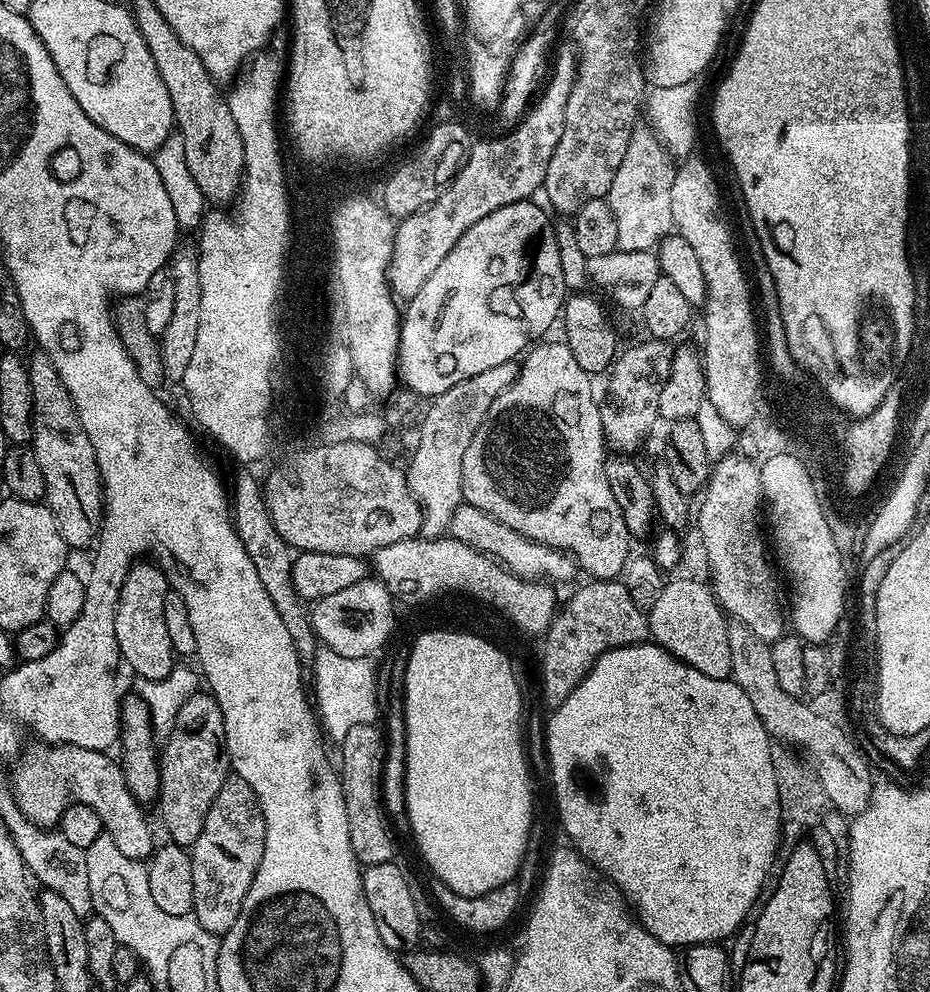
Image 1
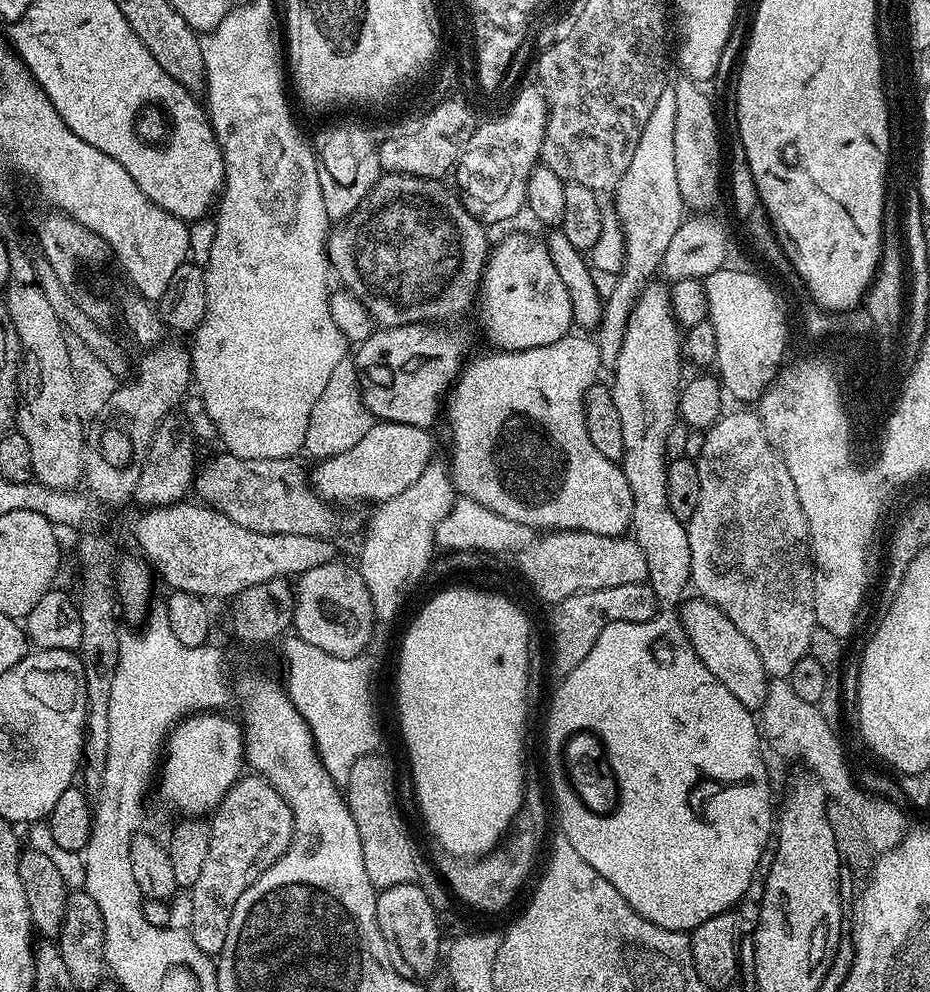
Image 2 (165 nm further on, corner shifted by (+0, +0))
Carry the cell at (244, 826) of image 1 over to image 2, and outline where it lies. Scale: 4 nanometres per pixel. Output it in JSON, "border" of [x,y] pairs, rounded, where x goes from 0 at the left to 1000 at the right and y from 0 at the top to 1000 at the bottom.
{"border":[[[270,779],[254,786],[252,792],[244,797],[239,808],[229,818],[226,830],[225,860],[222,861],[220,873],[216,878],[215,886],[204,896],[206,932],[202,939],[209,946],[209,952],[218,961],[234,964],[242,954],[247,923],[257,905],[311,855],[315,845],[315,821],[311,810],[285,785],[275,779]]]}

